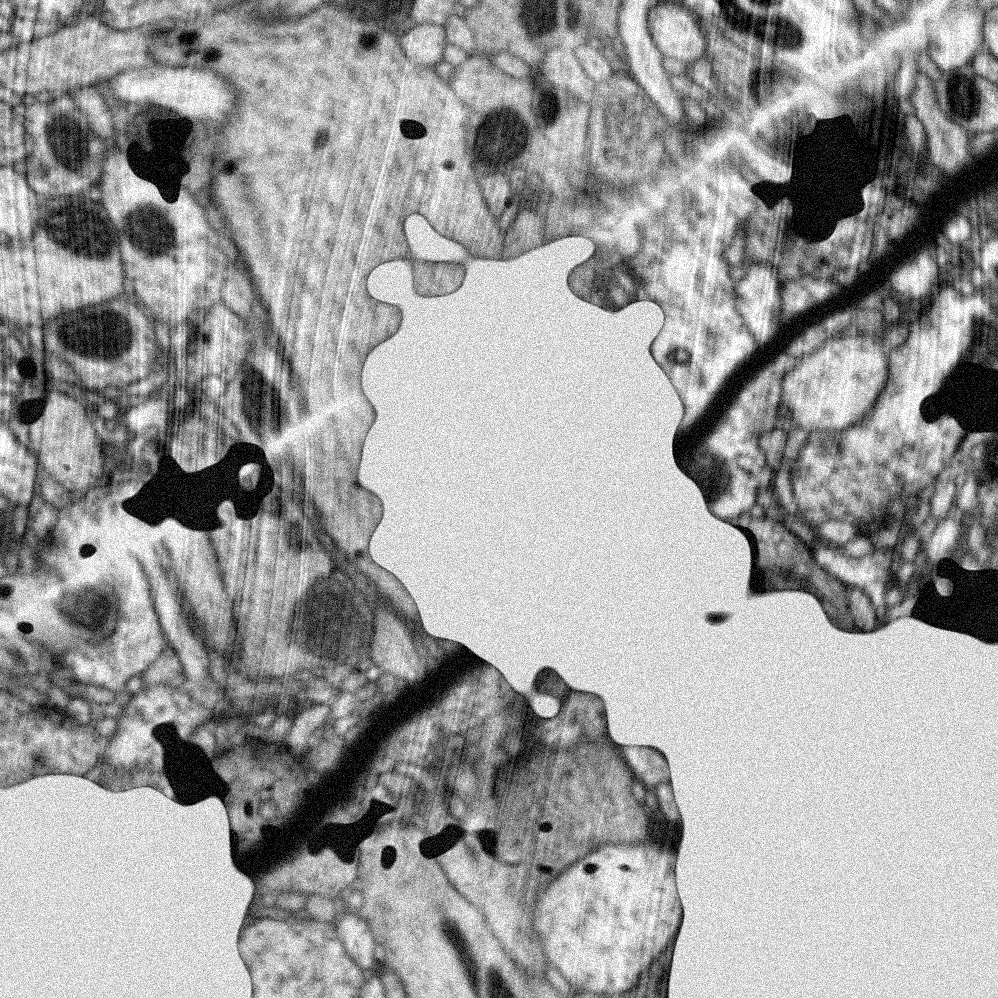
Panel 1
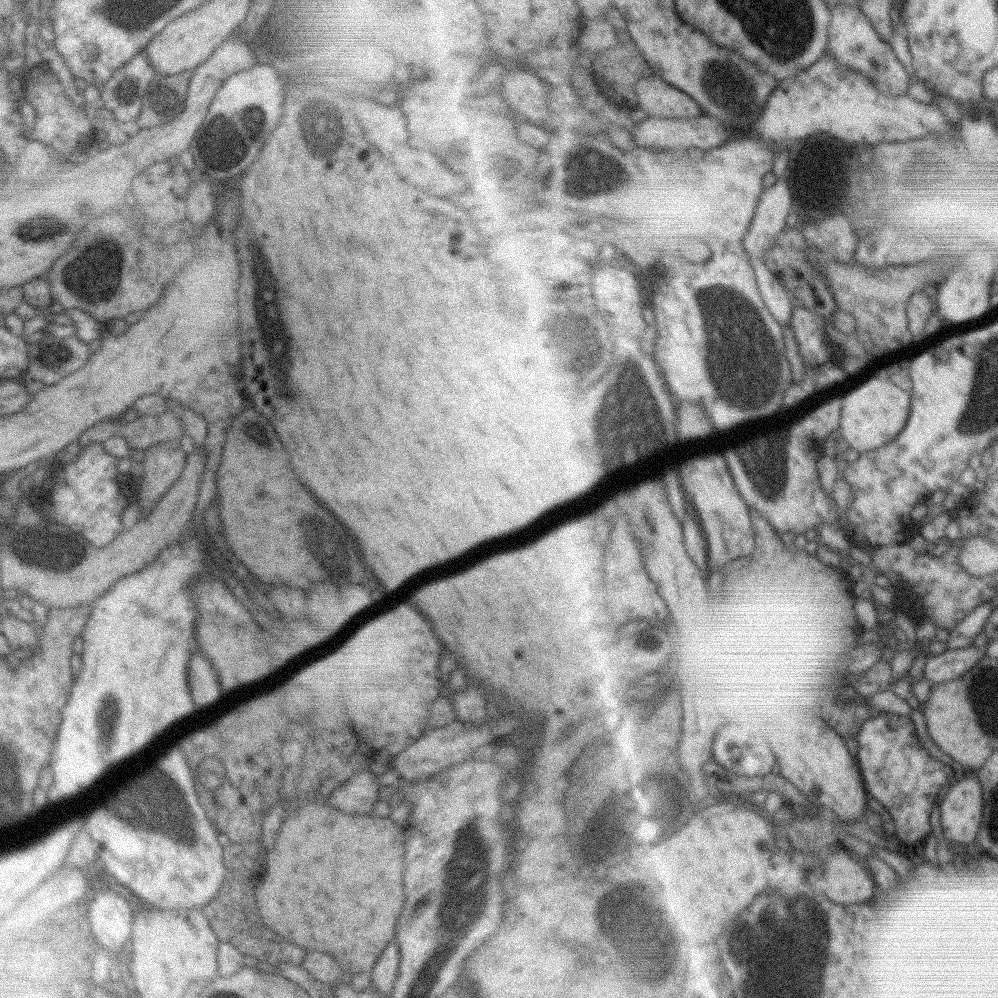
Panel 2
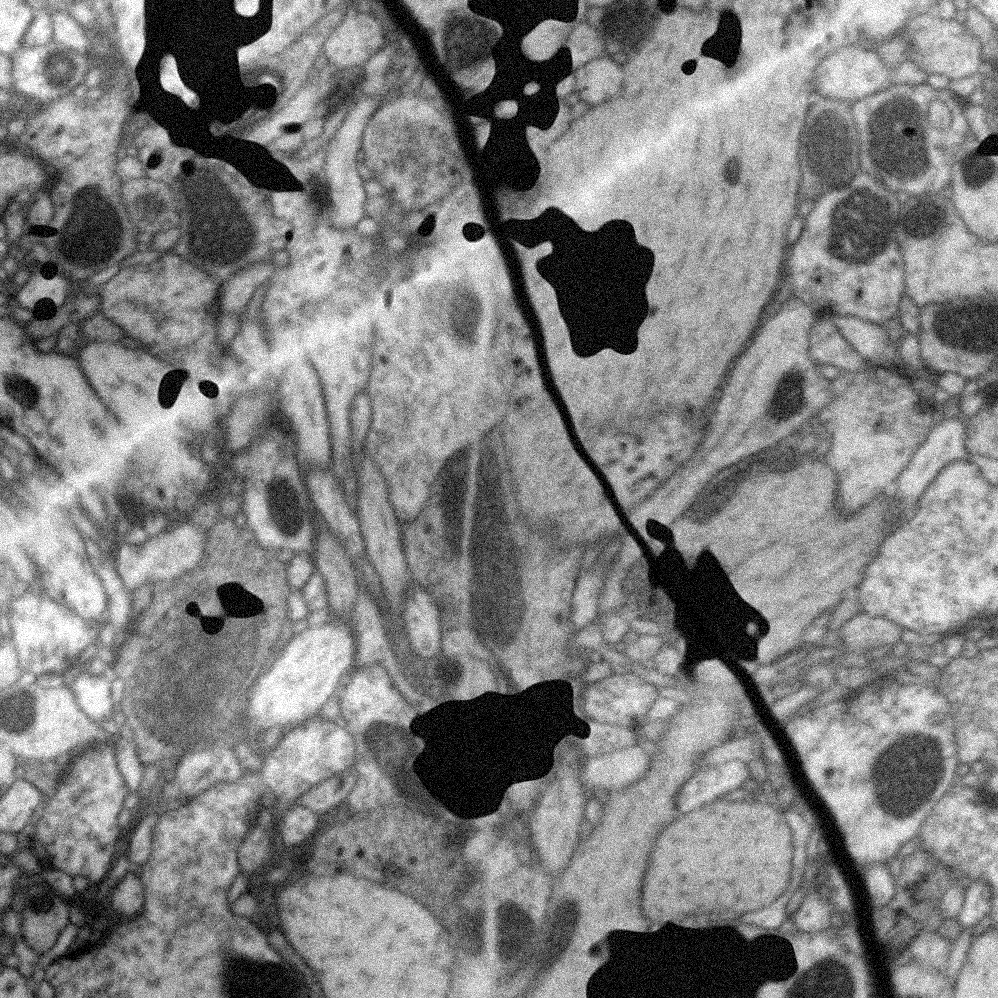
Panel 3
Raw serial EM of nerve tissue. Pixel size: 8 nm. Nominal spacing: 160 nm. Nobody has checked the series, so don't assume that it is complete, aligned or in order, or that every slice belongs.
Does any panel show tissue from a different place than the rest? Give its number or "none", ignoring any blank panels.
none

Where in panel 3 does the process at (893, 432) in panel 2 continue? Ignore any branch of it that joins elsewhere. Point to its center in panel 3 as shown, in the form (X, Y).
(148, 397)

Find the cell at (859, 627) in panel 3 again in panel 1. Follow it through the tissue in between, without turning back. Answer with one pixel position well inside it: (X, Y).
(165, 671)

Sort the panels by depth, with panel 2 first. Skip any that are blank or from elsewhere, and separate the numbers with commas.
2, 1, 3

